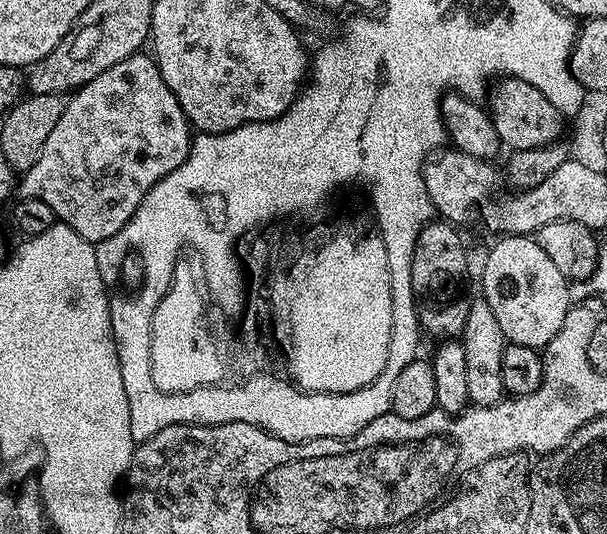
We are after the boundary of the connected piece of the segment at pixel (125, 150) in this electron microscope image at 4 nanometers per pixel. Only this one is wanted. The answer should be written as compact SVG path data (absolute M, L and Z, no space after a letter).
M141 51L122 59L122 63L114 63L114 67L102 71L102 75L90 79L90 83L67 98L62 119L47 136L33 166L19 178L18 193L20 197L42 199L42 203L54 211L57 222L64 222L82 238L97 243L117 235L130 222L154 183L185 161L193 140L188 116L182 111L174 91L166 87L166 79L162 79L155 60Z

